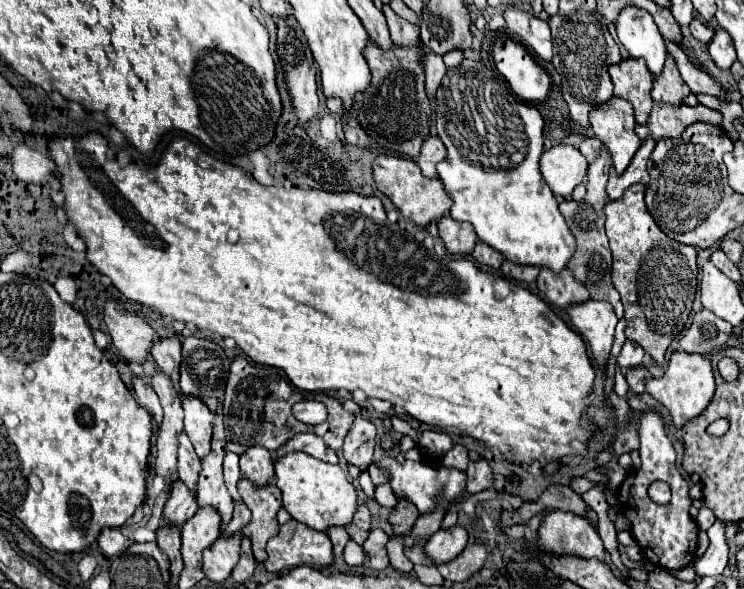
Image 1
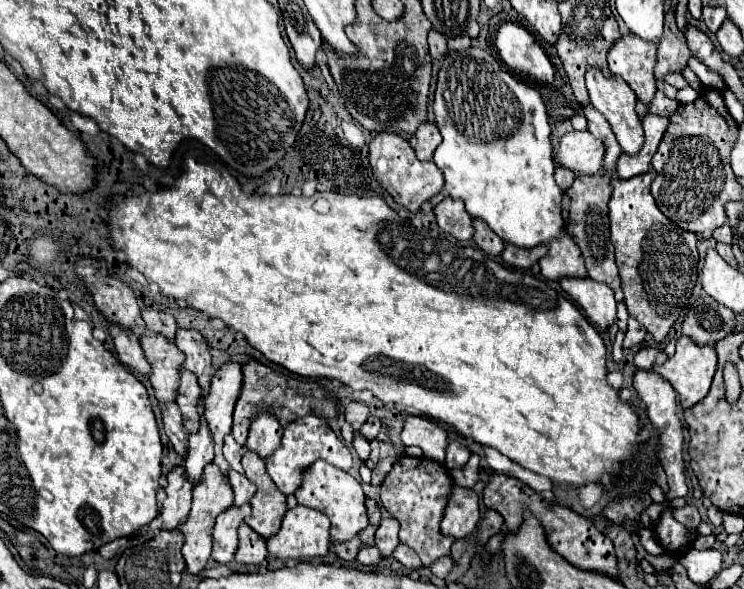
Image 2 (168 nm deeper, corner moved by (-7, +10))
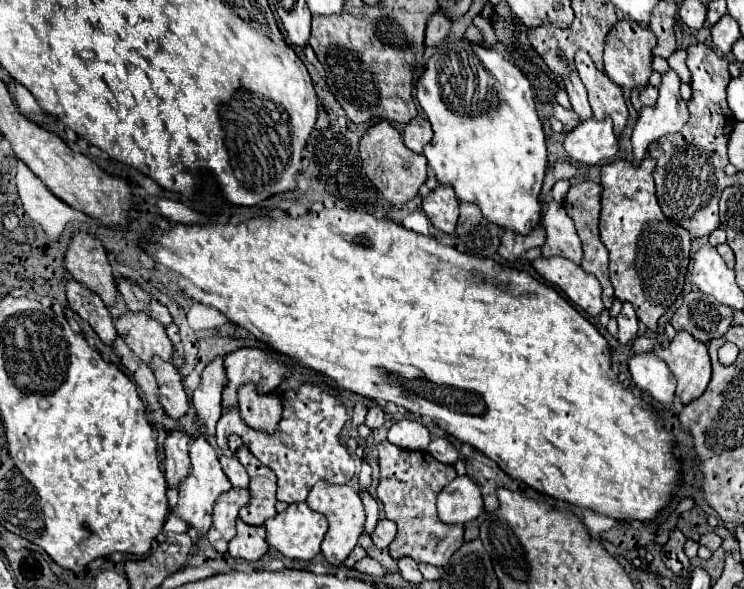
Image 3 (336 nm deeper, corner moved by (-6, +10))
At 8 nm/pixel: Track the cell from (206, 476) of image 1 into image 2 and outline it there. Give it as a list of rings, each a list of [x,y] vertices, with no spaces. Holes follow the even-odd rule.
[[[225,362],[211,380],[211,390],[205,398],[205,420],[209,424],[209,430],[215,440],[215,460],[223,474],[227,474],[229,464],[223,458],[223,438],[231,432],[231,420],[233,420],[233,408],[237,402],[237,396],[241,394],[243,384],[243,372],[239,362]]]

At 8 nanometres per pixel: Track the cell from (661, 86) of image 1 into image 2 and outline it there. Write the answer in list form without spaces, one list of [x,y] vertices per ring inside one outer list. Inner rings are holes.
[[[665,14],[665,34],[657,48],[657,66],[655,66],[655,78],[663,80],[667,72],[681,72],[687,66],[687,60],[691,58],[691,50],[685,42],[685,36],[675,26],[675,14]]]

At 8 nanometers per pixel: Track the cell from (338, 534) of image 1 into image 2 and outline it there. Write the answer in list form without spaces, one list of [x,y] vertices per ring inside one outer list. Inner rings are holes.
[[[355,536],[355,538],[351,538],[349,542],[343,542],[343,544],[335,544],[335,554],[337,554],[341,560],[353,562],[361,546],[363,546],[363,544],[361,544],[361,540]]]

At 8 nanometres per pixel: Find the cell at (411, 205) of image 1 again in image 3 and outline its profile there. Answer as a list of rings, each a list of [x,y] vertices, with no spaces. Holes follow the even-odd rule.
[[[386,120],[374,124],[360,140],[360,156],[362,166],[368,174],[368,178],[374,182],[374,186],[384,194],[384,198],[394,204],[406,204],[418,196],[418,190],[428,180],[428,168],[426,168],[426,156],[410,152],[400,132],[390,126]]]

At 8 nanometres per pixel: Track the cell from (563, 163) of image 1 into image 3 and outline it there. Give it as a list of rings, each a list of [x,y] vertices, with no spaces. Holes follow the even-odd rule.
[[[586,120],[566,134],[564,150],[568,158],[580,166],[596,166],[608,162],[618,152],[618,138],[612,130],[612,120]]]

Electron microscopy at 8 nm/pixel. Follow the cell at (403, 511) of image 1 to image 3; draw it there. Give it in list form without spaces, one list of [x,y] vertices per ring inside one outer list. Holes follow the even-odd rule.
[[[388,440],[378,444],[380,458],[380,484],[376,488],[378,500],[384,504],[388,520],[398,524],[398,534],[390,544],[390,556],[394,560],[410,556],[416,562],[444,566],[450,556],[464,544],[464,526],[440,524],[436,514],[436,496],[440,490],[456,478],[456,470],[450,464],[438,462],[430,452],[408,452],[390,444]]]

